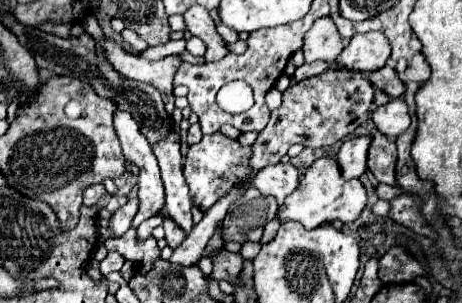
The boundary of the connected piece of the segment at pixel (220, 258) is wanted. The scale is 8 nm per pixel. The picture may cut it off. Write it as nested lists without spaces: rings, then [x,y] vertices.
[[[217,249],[211,253],[211,261],[213,261],[213,279],[227,279],[231,283],[235,283],[235,277],[239,275],[241,267],[243,267],[243,257],[239,253],[229,253],[227,249]]]

